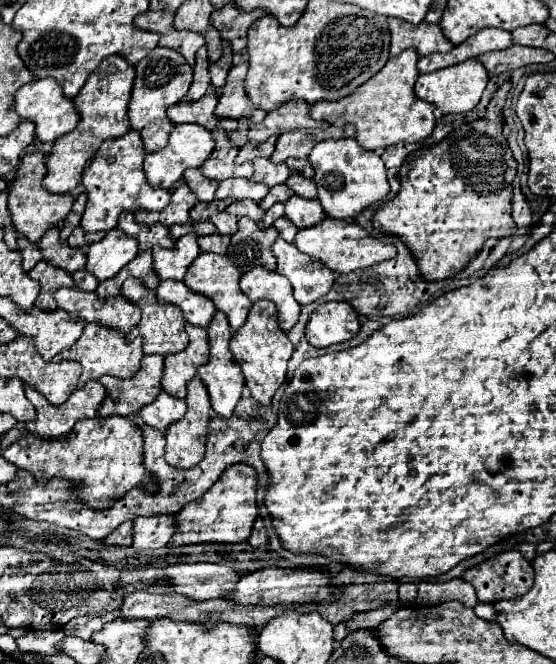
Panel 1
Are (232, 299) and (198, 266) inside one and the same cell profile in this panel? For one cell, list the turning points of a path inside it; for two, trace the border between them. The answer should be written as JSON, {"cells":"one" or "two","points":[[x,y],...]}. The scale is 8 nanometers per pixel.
{"cells":"one","points":[[220,280]]}

